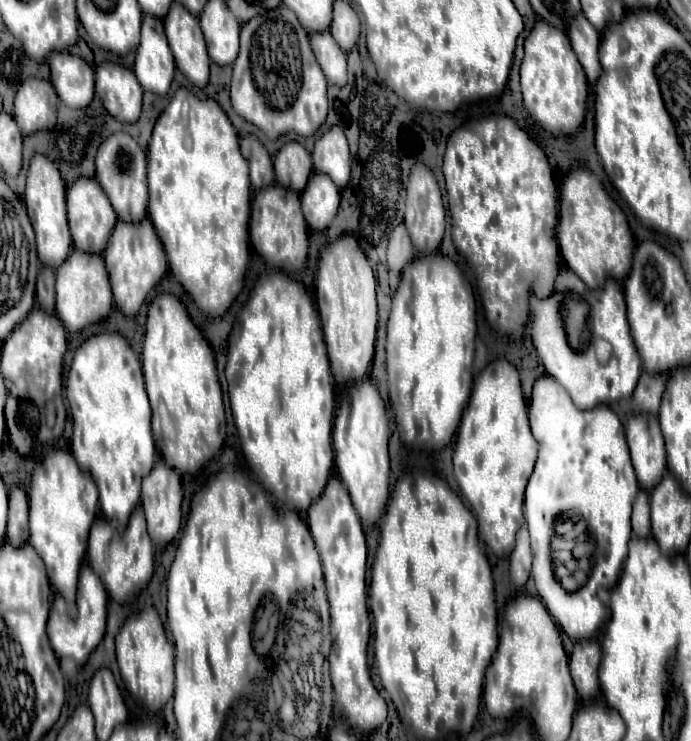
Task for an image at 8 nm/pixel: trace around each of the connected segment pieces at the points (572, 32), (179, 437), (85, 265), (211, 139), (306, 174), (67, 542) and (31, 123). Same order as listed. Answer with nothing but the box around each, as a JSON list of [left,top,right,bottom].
[[568,12,600,84],[142,294,226,474],[56,248,112,332],[148,88,250,316],[274,140,312,192],[28,450,98,600],[14,78,58,134]]

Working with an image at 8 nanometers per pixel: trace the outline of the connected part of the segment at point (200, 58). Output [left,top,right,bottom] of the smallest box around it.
[164,2,210,86]

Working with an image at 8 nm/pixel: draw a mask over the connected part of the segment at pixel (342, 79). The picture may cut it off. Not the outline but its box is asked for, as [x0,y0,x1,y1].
[310,30,346,86]

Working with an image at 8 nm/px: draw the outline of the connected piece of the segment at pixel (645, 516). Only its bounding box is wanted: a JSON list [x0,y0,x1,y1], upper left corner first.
[632,490,650,538]

